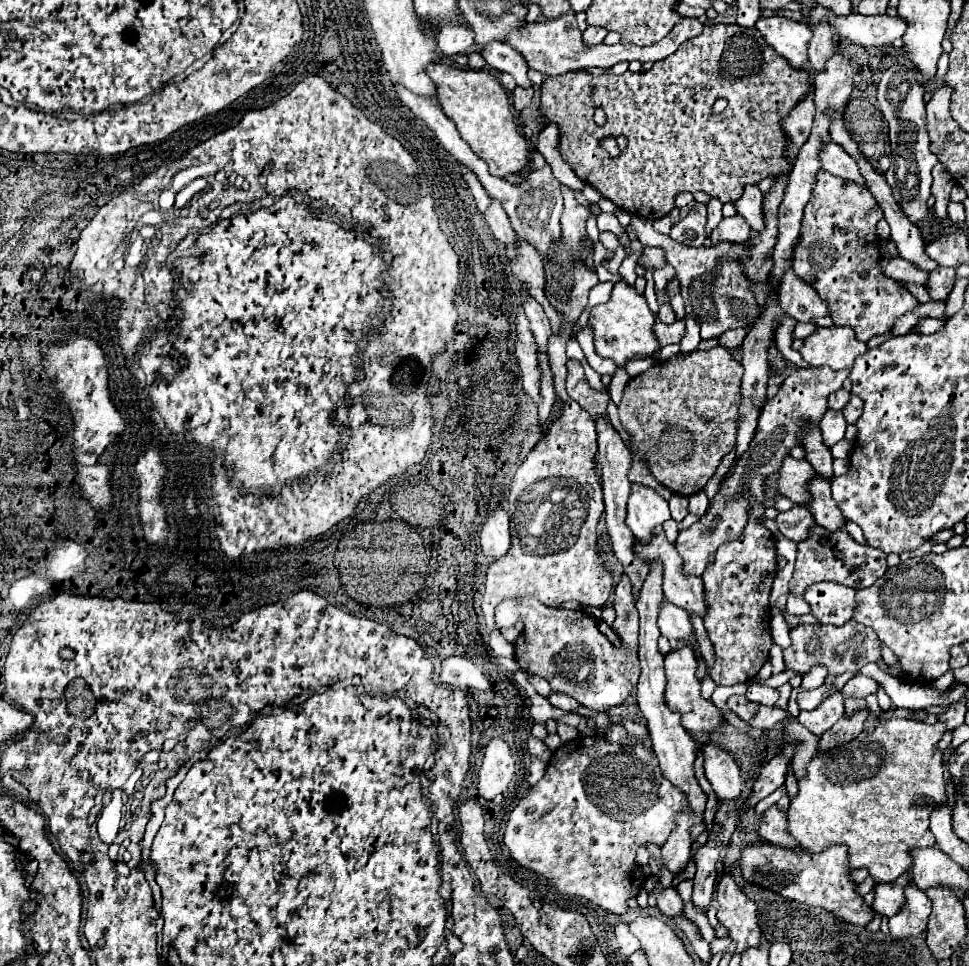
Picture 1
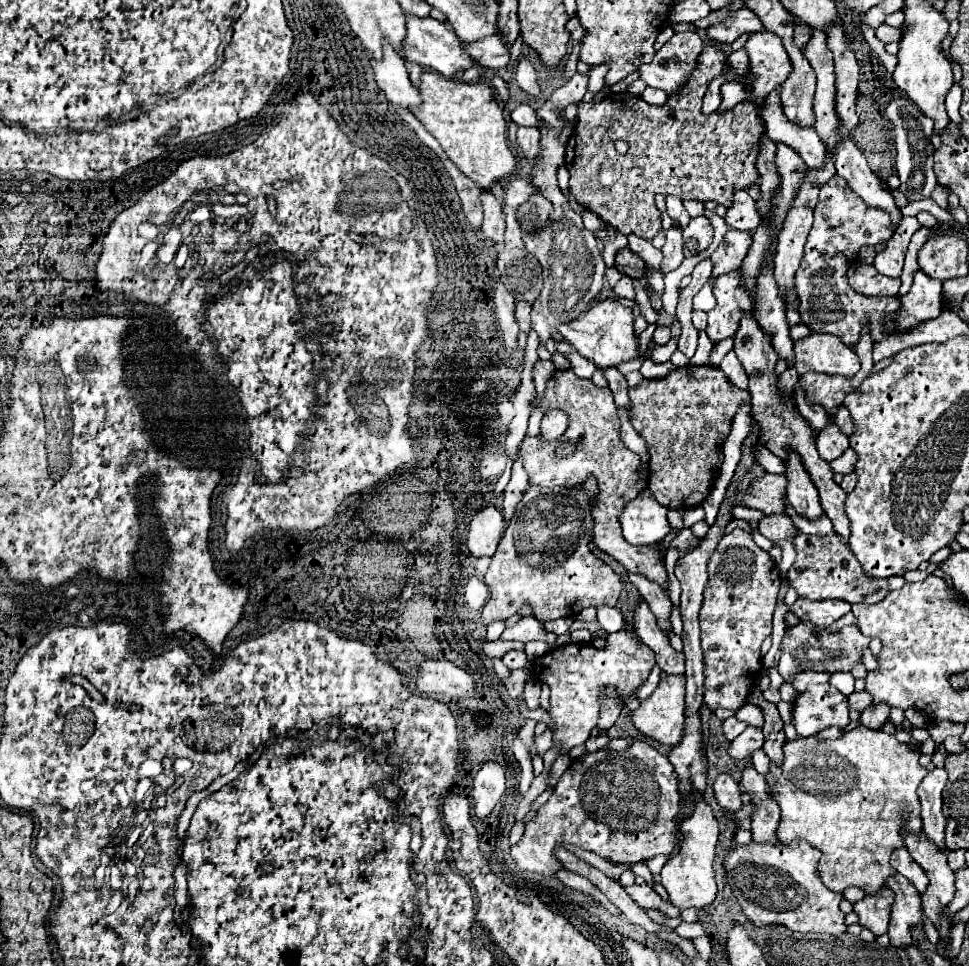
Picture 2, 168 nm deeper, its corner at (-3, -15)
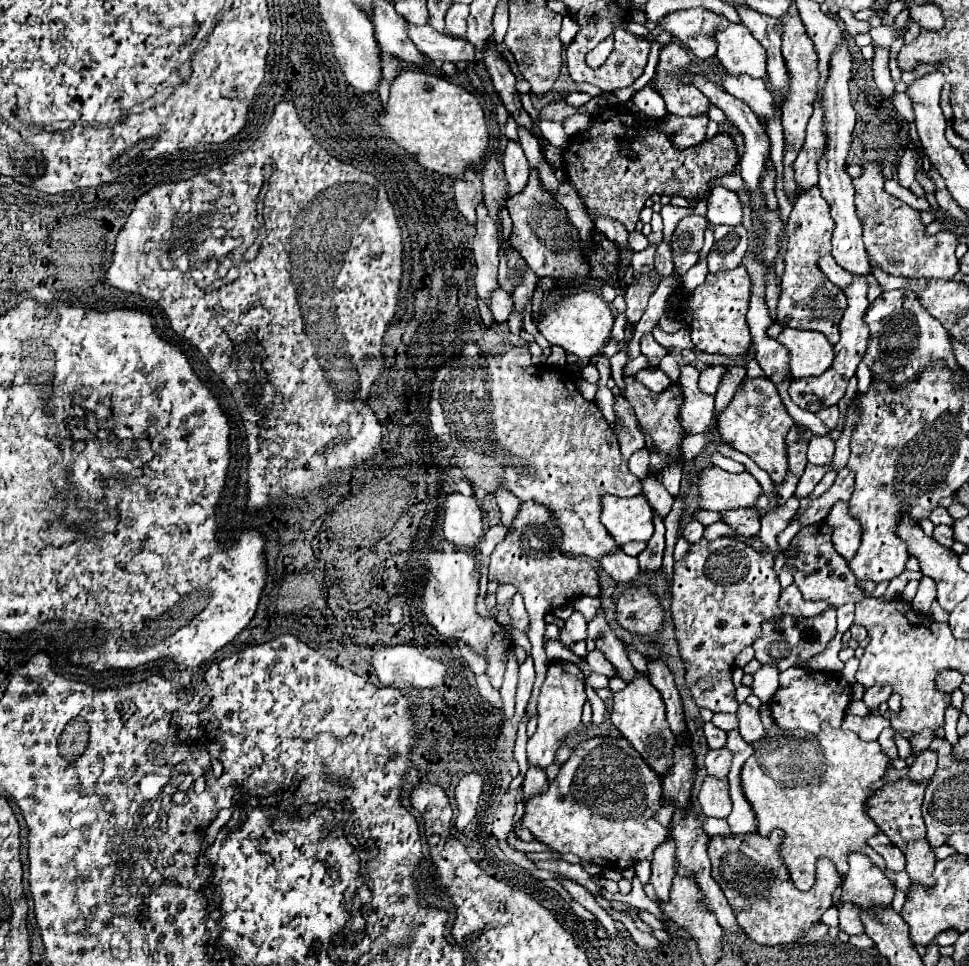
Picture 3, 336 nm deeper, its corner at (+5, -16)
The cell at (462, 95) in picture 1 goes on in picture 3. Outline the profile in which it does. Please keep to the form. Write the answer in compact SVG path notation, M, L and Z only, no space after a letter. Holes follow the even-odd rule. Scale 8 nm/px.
M408 70L396 76L380 126L388 138L414 154L424 168L430 166L430 170L452 178L462 178L468 168L482 166L490 144L484 110L478 98L446 78L430 76L420 70Z

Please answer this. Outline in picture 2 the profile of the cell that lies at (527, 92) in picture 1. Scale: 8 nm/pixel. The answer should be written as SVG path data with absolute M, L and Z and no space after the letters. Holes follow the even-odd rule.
M518 127L516 143L522 151L522 157L534 159L538 155L538 151L540 151L538 139L540 139L540 131L536 127Z

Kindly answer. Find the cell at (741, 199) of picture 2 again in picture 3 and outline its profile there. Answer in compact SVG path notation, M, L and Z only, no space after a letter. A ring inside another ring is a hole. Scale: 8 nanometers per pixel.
M714 186L710 192L708 200L708 220L718 226L738 226L742 224L742 204L736 192L724 188L724 186Z

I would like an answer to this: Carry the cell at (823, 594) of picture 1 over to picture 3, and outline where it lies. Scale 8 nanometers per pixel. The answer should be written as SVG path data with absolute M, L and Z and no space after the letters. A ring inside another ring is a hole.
M790 584L786 590L782 590L778 606L784 614L790 616L802 616L802 618L812 618L818 616L820 612L824 612L828 608L826 602L808 602L802 598L802 594L798 592L796 584Z

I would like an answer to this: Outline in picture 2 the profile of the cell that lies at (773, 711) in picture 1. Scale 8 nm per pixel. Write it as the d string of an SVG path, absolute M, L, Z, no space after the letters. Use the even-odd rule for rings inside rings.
M746 727L732 743L728 749L728 755L734 761L742 761L748 759L756 749L762 749L764 745L764 735L758 727Z

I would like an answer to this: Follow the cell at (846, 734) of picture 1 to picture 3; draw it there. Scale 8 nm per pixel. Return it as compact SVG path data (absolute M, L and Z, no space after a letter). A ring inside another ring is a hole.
M876 684L876 686L872 686L872 688L866 690L866 694L864 694L864 704L868 706L868 710L876 710L882 702L886 702L886 700L890 698L890 694L892 694L892 688L890 688L890 686L880 686L880 684Z

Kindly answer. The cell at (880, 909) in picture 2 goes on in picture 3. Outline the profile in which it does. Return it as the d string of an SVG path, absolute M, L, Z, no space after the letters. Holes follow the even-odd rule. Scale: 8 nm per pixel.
M846 902L838 910L840 910L840 930L844 930L850 936L852 934L864 934L862 920L860 920L860 906Z

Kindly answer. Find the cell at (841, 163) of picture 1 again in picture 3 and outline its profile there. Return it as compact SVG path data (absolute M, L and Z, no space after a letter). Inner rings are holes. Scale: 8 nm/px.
M722 74L722 86L726 92L730 92L732 96L740 98L742 102L746 102L752 112L756 112L758 118L762 120L772 120L778 114L778 108L774 104L774 98L770 94L770 90L766 88L764 80L754 80L750 76L730 76L730 74Z

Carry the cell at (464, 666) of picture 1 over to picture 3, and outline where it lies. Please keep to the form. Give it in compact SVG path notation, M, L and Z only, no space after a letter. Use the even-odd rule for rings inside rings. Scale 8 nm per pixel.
M404 644L378 652L372 666L384 686L400 686L404 682L404 686L412 688L436 688L446 680L446 668L442 662Z

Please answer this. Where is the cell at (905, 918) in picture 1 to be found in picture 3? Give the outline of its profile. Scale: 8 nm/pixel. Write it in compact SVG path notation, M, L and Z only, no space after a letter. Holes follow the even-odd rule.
M850 854L848 862L850 872L844 880L842 900L854 902L868 912L878 912L878 906L888 908L896 892L896 886L888 880L888 876L864 854Z

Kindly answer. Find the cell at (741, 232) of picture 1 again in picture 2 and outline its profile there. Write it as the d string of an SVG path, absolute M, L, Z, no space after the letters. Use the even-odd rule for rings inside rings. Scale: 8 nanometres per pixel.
M730 229L722 243L712 253L712 265L714 265L714 277L720 277L724 273L730 273L734 269L740 269L744 257L748 255L752 243L752 235L746 231L734 231Z

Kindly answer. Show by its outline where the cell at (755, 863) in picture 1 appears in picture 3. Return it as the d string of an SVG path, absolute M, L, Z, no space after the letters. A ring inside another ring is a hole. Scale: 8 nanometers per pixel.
M772 830L768 836L716 836L710 838L708 856L712 860L712 878L726 894L738 926L758 944L776 946L796 942L806 930L818 924L824 910L832 906L832 894L840 886L840 876L830 860L818 860L816 884L808 892L798 892L790 880L788 868L780 854L782 832Z

